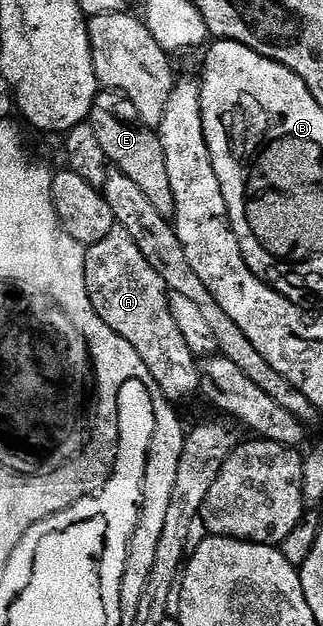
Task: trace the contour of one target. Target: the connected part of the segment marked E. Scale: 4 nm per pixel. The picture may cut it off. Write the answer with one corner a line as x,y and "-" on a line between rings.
105,89
98,92
87,121
92,125
110,164
125,176
131,177
131,181
139,185
140,191
147,193
151,205
155,205
159,213
172,216
175,195
171,193
171,180
167,177
166,154
163,153
160,134
143,121
135,105
120,92

